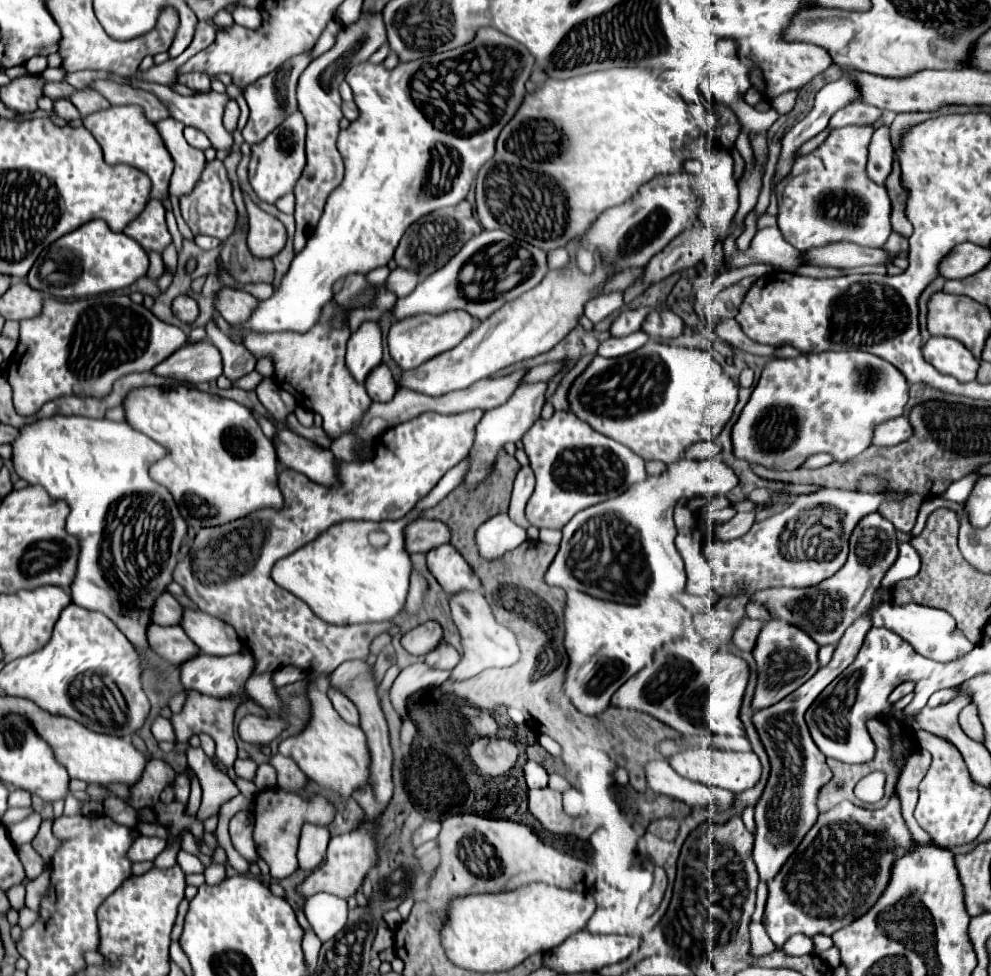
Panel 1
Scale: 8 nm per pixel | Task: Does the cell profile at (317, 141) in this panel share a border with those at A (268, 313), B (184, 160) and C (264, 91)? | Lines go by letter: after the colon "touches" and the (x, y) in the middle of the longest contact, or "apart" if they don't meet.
A: touches (329, 193)
B: apart
C: touches (297, 83)

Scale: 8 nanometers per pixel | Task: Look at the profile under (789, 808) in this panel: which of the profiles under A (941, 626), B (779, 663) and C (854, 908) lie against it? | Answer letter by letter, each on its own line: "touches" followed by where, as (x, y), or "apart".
A: touches (870, 618)
B: touches (790, 692)
C: touches (793, 851)

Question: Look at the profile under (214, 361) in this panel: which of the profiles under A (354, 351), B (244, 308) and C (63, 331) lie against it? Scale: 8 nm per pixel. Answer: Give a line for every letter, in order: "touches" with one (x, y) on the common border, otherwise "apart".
A: apart
B: apart
C: touches (168, 356)

